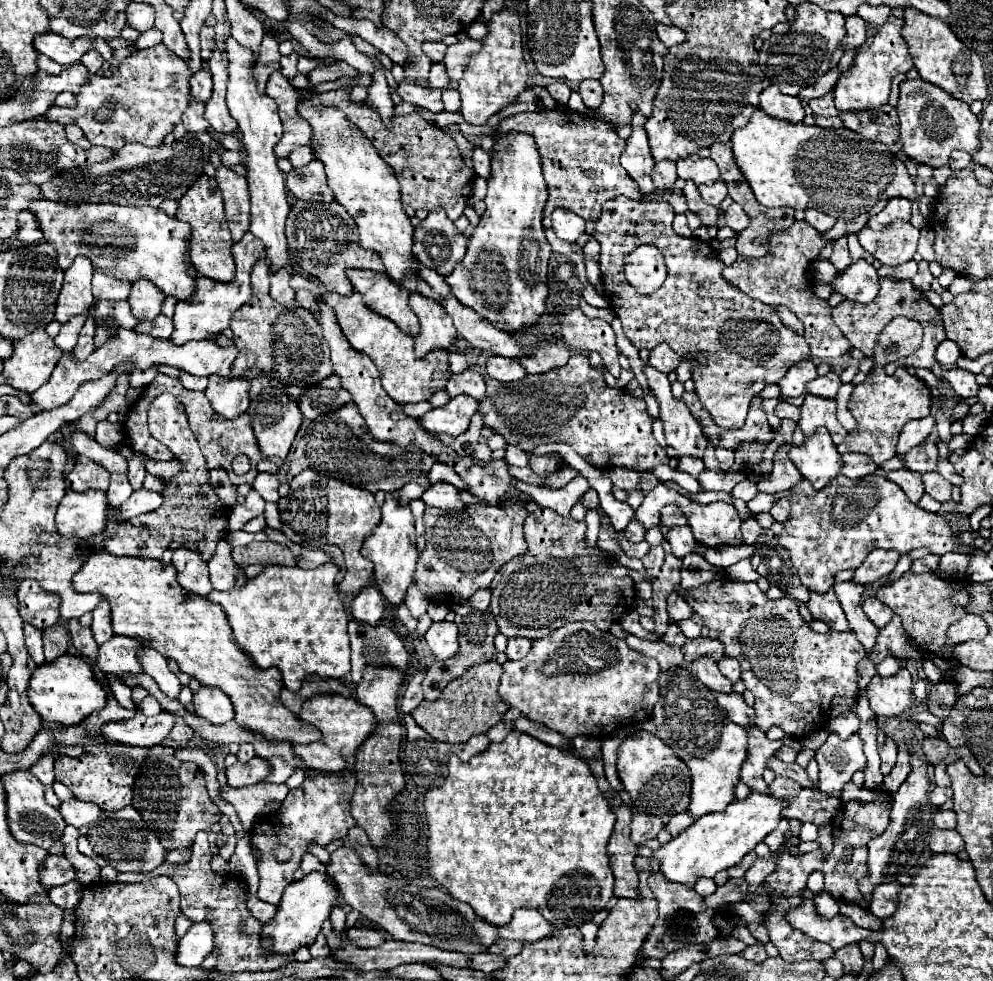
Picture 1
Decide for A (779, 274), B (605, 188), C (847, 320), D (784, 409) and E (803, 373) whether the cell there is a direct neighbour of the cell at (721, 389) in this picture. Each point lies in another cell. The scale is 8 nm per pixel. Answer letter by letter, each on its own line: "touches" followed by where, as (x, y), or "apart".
A: touches (743, 292)
B: touches (615, 198)
C: apart
D: apart
E: touches (792, 366)

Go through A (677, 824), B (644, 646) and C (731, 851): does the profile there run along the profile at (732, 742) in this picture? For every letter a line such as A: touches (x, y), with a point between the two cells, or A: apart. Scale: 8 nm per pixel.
A: touches (690, 816)
B: touches (673, 668)
C: touches (716, 811)

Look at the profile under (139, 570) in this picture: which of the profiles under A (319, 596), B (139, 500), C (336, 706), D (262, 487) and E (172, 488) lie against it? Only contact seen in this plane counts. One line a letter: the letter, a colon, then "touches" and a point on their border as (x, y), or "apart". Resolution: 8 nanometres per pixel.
A: touches (240, 645)
B: apart
C: touches (314, 728)
D: apart
E: touches (129, 555)

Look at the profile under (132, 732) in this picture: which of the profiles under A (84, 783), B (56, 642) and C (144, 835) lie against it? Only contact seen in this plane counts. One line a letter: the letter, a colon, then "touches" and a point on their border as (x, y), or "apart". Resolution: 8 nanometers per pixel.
A: touches (141, 746)
B: apart
C: apart

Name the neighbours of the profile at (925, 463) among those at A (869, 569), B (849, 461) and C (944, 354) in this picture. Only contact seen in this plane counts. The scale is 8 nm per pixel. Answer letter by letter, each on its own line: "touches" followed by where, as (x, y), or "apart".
A: apart
B: apart
C: apart

